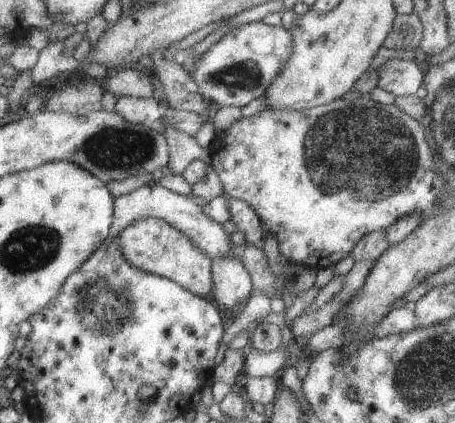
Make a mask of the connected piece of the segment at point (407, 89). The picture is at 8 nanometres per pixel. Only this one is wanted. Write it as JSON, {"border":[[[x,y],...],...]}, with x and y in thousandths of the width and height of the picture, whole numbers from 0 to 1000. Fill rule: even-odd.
{"border":[[[855,139],[831,161],[831,208],[862,225],[914,227],[927,196],[932,168],[919,158],[916,144]]]}

